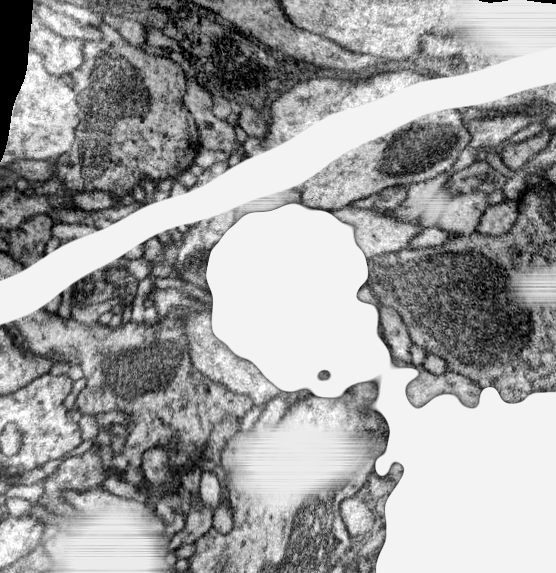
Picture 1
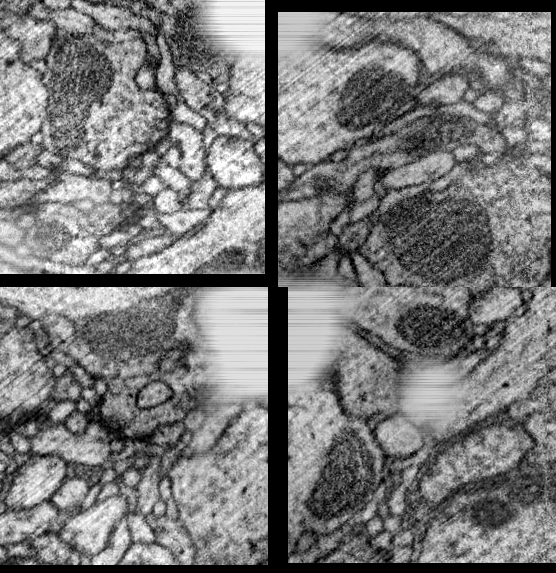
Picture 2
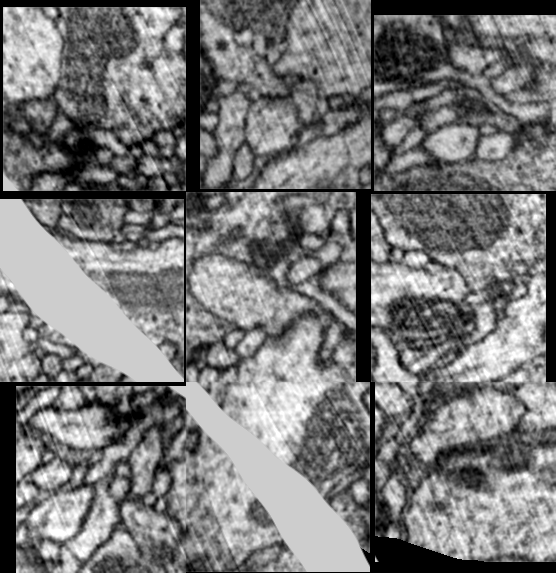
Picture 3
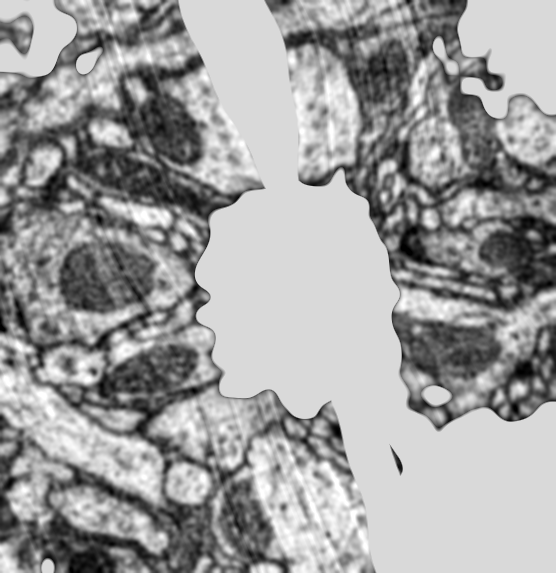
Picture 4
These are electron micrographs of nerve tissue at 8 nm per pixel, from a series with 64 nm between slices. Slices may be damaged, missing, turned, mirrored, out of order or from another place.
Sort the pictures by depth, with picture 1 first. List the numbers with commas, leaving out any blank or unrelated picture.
1, 3, 2, 4

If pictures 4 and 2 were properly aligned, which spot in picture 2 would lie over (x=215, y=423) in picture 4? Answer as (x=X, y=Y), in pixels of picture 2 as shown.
(x=373, y=381)

